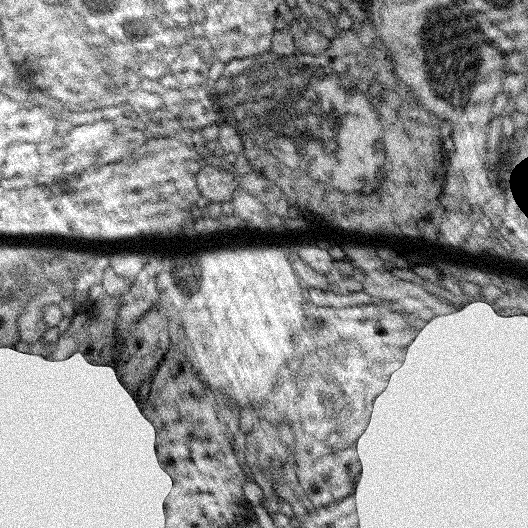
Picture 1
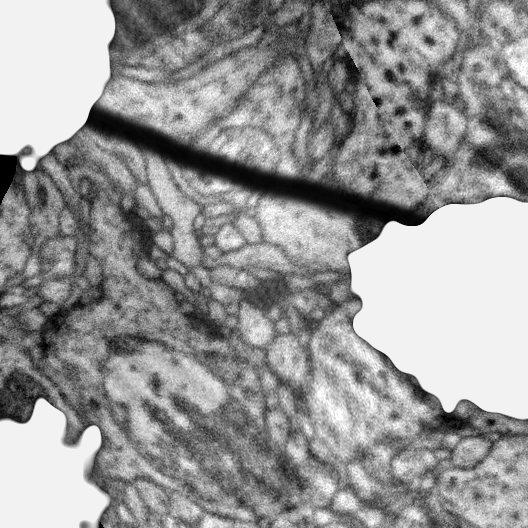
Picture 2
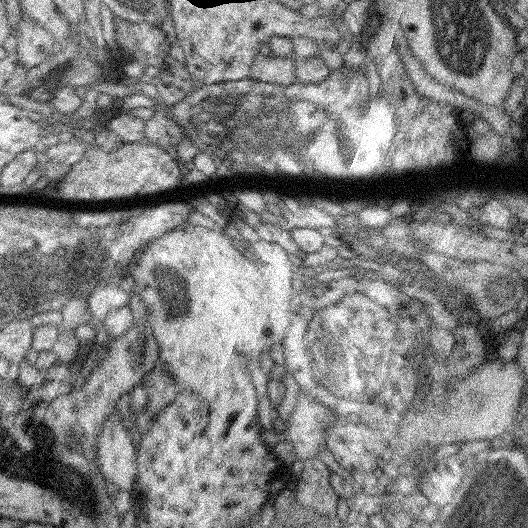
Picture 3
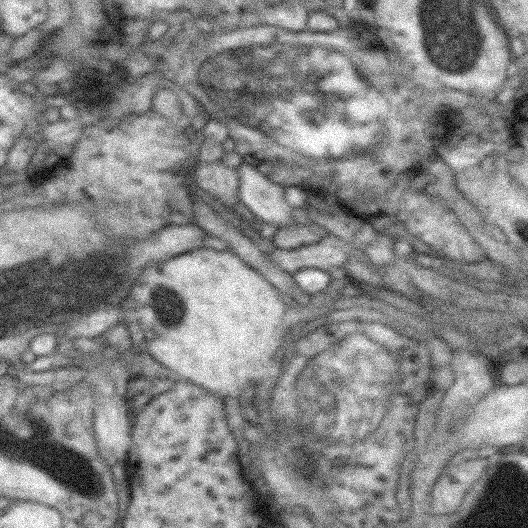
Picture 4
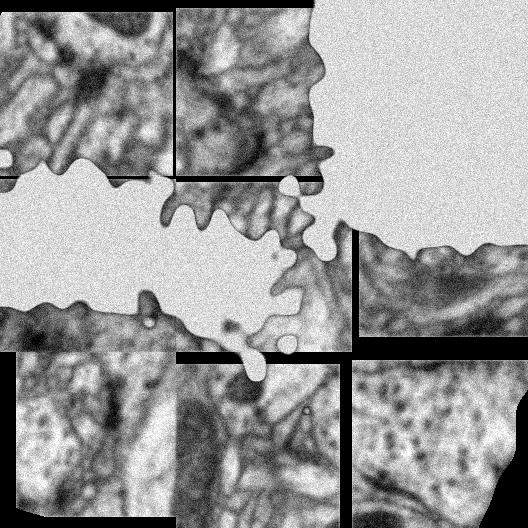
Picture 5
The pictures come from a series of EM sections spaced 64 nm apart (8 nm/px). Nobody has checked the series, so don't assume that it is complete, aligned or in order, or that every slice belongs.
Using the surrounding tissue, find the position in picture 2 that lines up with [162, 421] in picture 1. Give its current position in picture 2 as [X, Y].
[400, 118]

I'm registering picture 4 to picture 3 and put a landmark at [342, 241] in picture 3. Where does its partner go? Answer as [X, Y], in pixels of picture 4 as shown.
[349, 278]

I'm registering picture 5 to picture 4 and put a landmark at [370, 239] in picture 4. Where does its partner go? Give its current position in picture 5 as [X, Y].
[285, 150]

